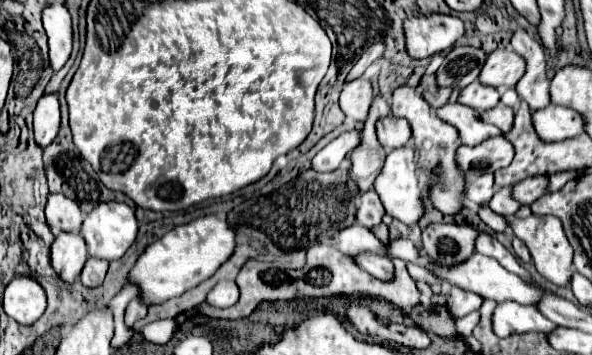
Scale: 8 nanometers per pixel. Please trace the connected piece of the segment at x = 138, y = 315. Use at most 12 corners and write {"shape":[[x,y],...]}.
{"shape":[[137,298],[125,310],[125,324],[133,328],[137,320],[145,318],[147,306]]}

